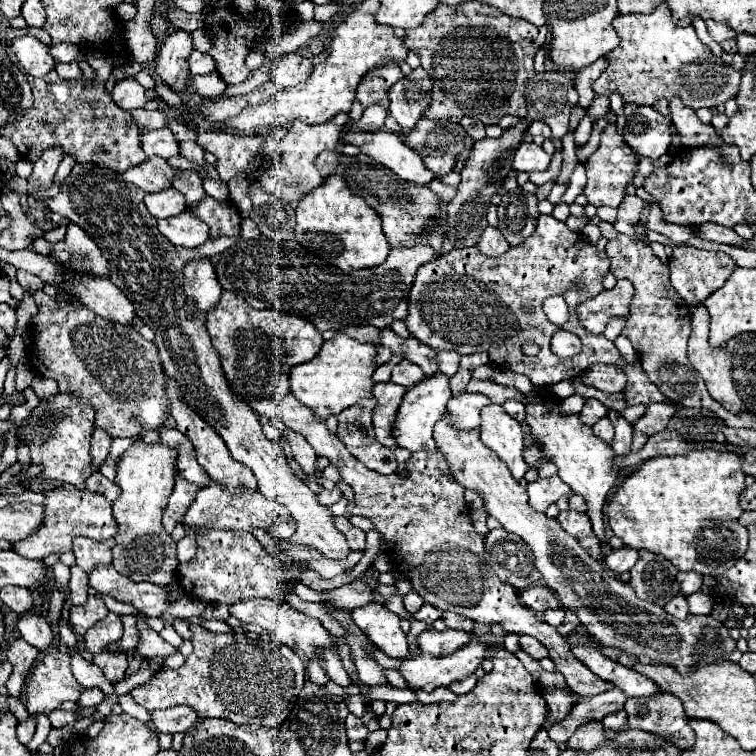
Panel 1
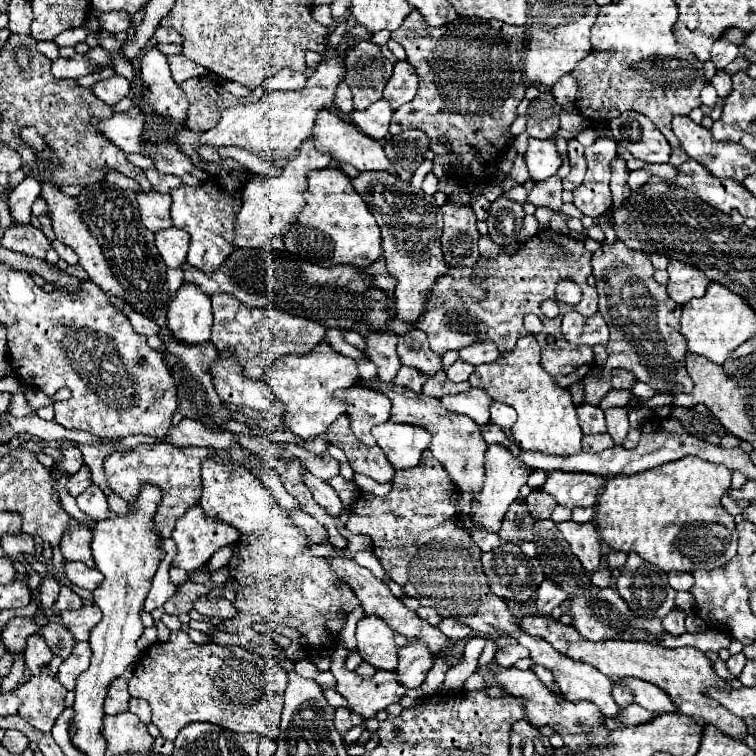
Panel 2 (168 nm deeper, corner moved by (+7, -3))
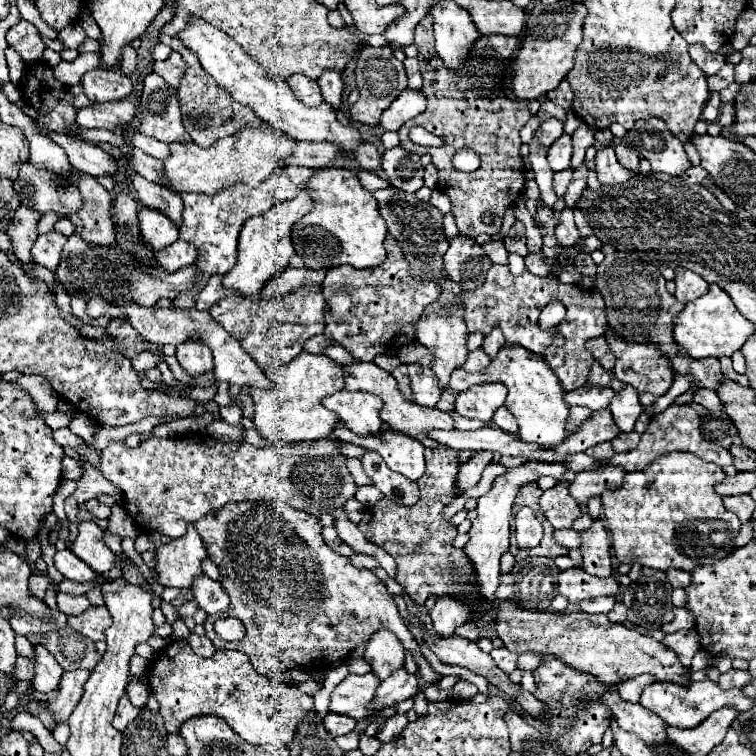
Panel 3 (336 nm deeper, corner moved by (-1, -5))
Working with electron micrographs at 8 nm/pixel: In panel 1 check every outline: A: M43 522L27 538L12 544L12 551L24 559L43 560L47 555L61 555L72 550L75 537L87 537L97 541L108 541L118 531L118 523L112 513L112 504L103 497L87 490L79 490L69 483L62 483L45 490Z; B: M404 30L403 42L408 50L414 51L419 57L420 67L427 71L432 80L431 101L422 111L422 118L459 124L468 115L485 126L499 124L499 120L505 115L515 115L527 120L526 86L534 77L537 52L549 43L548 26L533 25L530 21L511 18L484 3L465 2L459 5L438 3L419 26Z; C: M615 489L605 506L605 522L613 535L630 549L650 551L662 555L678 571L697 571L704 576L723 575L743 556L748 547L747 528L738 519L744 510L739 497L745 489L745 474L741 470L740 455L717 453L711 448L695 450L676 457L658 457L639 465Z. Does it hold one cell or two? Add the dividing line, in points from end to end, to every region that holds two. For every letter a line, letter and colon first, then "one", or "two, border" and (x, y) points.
A: one
B: one
C: one

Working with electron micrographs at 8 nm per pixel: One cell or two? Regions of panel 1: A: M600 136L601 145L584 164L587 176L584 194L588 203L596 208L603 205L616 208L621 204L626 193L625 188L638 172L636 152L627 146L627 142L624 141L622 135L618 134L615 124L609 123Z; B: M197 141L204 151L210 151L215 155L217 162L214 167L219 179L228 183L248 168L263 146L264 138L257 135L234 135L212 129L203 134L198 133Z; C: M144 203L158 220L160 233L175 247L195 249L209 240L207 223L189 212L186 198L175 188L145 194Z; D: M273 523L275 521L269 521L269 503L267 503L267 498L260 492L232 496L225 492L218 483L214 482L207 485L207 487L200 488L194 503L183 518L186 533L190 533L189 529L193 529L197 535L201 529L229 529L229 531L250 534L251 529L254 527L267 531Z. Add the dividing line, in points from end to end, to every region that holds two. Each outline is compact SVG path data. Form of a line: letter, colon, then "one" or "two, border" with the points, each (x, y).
A: one
B: one
C: two, border (187, 210), (185, 209), (175, 216), (158, 220)
D: one

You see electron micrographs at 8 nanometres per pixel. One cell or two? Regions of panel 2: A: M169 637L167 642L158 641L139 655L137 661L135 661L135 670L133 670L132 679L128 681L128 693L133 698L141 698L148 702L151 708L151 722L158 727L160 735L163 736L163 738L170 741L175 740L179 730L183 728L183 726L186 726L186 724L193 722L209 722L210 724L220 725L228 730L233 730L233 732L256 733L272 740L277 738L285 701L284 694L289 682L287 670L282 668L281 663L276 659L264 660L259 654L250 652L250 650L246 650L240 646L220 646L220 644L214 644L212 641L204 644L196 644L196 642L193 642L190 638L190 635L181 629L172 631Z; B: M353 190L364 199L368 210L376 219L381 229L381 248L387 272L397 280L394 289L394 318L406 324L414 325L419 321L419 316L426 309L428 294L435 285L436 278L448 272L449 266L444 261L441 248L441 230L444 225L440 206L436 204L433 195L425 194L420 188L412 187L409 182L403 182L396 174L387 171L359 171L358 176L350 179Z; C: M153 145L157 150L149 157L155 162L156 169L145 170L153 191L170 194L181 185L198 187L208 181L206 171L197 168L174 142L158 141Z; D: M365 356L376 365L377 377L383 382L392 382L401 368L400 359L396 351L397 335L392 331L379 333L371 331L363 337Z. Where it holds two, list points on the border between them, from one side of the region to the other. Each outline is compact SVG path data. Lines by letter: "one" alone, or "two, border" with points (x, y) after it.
A: one
B: one
C: two, border (156, 169), (175, 174), (183, 184)
D: one

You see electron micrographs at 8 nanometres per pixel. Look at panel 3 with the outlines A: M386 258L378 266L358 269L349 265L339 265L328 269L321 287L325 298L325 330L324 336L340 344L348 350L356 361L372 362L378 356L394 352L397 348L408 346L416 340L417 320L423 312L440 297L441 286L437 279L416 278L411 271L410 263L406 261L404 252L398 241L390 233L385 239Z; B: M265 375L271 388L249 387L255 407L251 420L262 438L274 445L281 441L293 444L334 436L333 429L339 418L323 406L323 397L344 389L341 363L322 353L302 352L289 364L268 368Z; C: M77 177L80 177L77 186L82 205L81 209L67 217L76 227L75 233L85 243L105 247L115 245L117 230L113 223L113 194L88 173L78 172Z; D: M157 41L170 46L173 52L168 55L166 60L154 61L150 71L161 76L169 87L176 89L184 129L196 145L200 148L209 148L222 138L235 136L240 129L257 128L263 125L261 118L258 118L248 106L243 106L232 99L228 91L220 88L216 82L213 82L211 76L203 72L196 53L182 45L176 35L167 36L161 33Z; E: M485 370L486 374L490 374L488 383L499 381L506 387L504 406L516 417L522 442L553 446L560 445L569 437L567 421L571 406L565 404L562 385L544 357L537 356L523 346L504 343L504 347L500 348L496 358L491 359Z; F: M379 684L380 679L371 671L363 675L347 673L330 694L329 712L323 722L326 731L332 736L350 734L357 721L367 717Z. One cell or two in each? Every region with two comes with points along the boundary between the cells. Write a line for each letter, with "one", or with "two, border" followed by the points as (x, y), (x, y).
A: one
B: one
C: one
D: two, border (173, 51), (176, 51), (181, 56), (184, 63), (183, 74), (179, 79), (177, 88)
E: one
F: two, border (329, 712), (333, 711), (342, 715), (349, 715), (357, 720)

